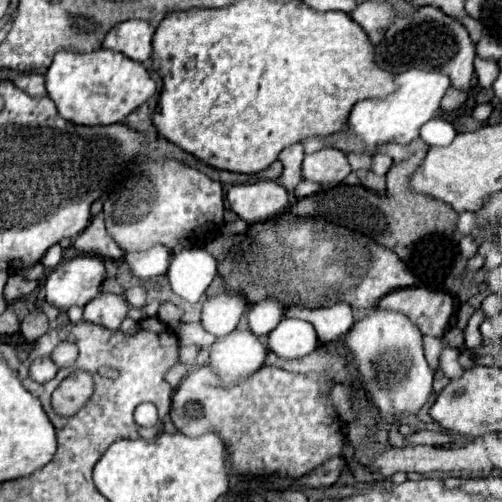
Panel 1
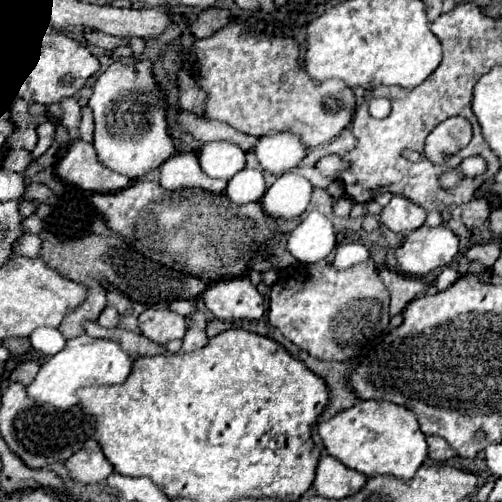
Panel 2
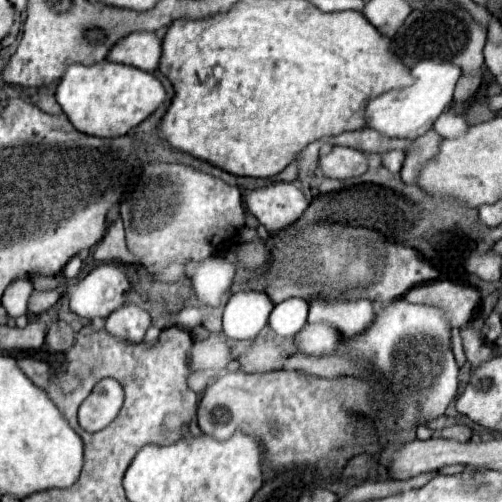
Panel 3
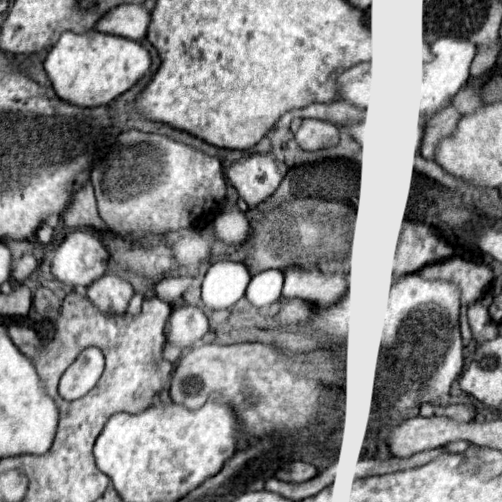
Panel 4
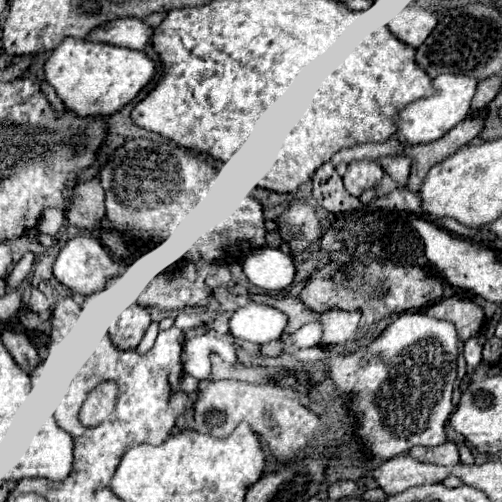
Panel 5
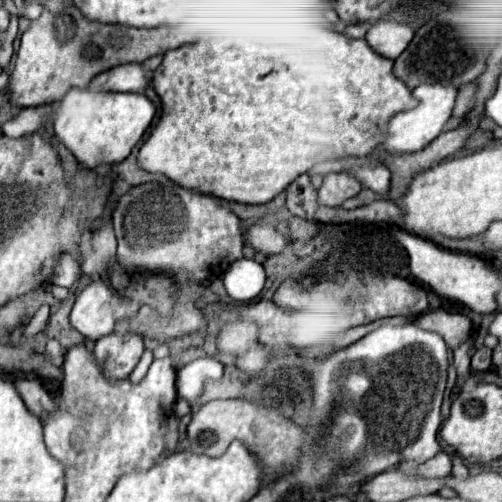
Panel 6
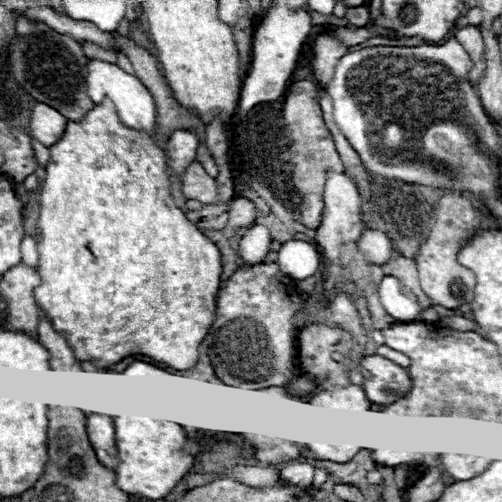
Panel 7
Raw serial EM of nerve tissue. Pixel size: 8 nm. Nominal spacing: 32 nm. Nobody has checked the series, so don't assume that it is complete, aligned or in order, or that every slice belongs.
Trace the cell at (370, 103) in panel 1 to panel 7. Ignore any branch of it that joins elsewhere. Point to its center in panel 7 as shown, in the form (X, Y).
(135, 106)

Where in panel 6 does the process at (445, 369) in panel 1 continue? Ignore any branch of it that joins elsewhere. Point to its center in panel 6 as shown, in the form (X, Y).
(462, 357)

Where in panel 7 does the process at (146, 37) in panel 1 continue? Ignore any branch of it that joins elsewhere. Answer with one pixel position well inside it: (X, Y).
(102, 434)

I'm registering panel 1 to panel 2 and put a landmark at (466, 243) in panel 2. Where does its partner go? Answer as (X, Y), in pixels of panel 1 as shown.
(39, 294)

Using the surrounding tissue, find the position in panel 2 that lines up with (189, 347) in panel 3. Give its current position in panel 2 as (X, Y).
(349, 177)

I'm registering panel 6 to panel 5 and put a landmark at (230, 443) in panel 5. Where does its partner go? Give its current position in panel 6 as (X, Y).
(223, 463)

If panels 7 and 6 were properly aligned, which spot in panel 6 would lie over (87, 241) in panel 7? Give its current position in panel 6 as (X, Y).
(277, 71)

